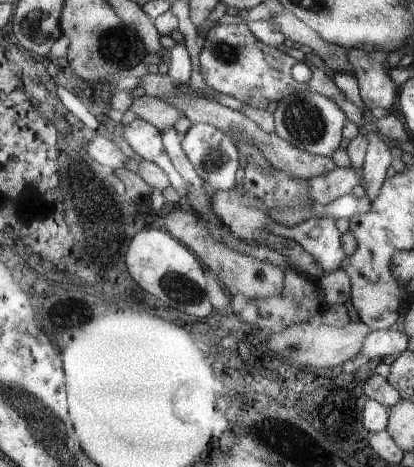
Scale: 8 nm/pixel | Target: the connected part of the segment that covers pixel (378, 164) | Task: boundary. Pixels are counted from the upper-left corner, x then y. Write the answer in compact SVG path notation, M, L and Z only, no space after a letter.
M369 132L366 135L369 146L367 146L366 159L360 172L363 186L361 192L366 193L366 197L372 203L380 193L387 177L387 168L391 166L393 157L392 150L387 148L387 144L376 133Z

